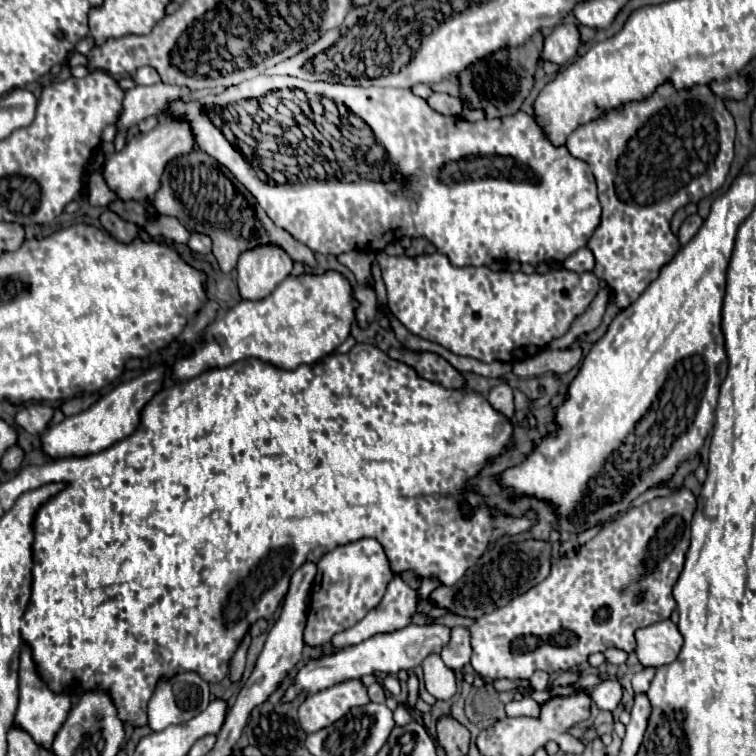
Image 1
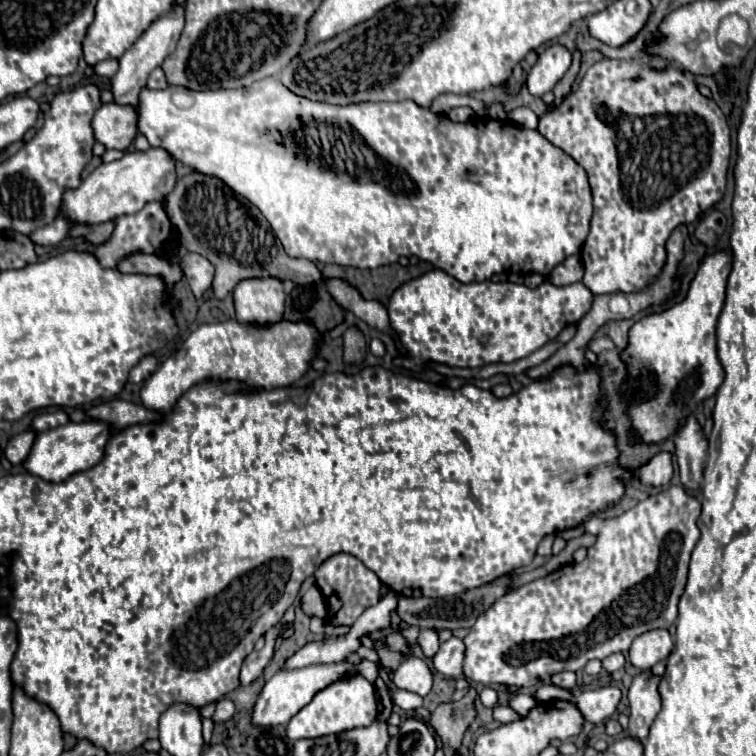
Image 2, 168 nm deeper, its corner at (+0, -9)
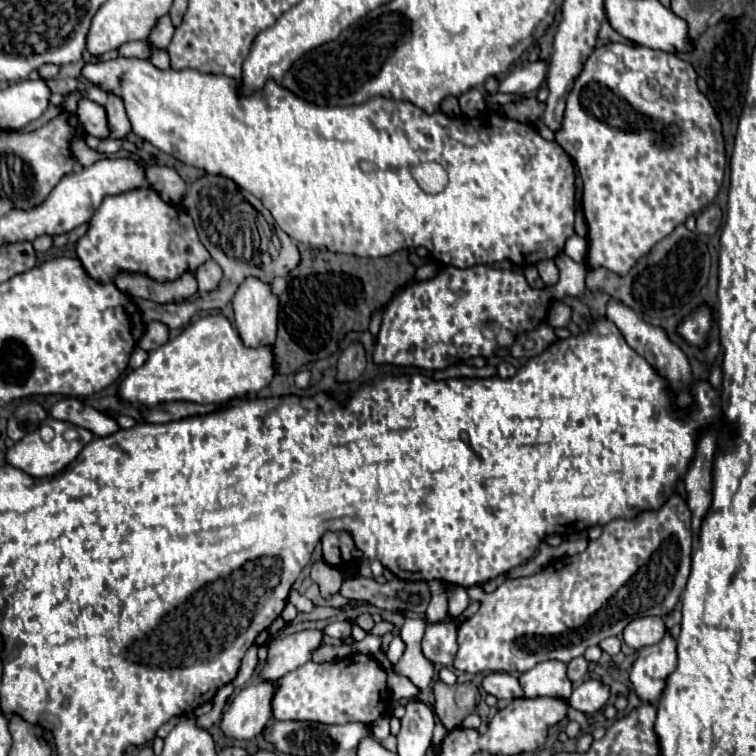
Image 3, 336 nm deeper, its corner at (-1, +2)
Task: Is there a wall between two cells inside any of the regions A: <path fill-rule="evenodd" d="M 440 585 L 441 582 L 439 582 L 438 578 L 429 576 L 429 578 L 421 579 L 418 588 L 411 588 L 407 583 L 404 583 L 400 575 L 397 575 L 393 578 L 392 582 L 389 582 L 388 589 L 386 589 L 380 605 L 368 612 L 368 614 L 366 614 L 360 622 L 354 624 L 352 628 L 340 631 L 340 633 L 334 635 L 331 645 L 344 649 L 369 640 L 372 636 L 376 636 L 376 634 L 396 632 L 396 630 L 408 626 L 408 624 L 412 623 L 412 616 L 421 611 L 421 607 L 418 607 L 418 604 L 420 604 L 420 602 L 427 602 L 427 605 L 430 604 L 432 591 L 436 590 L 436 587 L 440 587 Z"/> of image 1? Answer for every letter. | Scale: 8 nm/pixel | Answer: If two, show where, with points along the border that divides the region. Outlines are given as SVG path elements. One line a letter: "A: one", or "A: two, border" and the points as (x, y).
A: one

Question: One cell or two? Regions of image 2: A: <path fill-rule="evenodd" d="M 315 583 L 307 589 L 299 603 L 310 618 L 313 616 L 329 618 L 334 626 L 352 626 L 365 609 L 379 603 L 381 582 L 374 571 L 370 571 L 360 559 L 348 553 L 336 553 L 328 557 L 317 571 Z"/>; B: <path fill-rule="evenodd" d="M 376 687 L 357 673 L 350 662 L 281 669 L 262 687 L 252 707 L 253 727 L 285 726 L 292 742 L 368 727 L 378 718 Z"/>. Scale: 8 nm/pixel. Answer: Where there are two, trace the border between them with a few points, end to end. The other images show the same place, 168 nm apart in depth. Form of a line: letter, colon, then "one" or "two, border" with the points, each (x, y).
A: two, border (316, 583), (328, 605), (329, 617)
B: two, border (357, 673), (350, 674), (344, 678), (338, 678), (327, 684), (285, 726)

